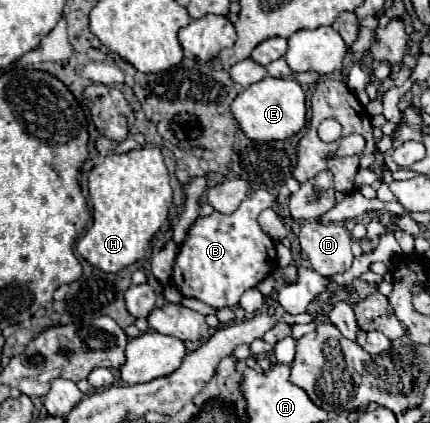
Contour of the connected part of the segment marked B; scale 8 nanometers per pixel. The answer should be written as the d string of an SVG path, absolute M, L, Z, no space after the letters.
M258 189L258 191L252 191L232 215L222 215L214 211L210 217L198 217L196 223L190 227L186 241L180 245L180 253L176 257L176 265L172 273L172 283L180 289L180 293L184 297L200 299L216 309L236 307L240 301L240 295L246 289L252 289L262 279L266 279L276 267L276 247L274 247L274 241L260 229L258 215L272 205L274 205L274 197L266 189Z

